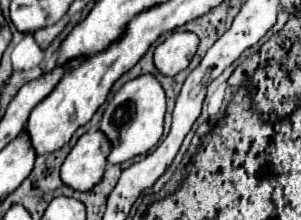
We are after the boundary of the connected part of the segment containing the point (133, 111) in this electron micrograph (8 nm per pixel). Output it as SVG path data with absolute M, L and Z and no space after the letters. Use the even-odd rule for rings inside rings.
M146 73L122 85L122 89L108 103L104 117L100 121L100 131L104 131L106 137L112 141L112 153L108 157L108 163L122 163L148 153L162 137L164 113L166 95L154 75Z

